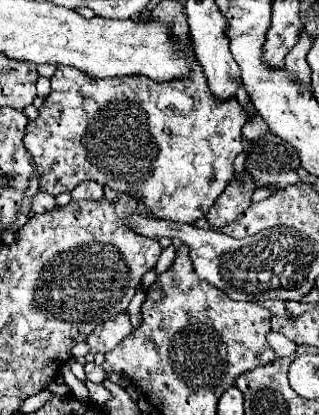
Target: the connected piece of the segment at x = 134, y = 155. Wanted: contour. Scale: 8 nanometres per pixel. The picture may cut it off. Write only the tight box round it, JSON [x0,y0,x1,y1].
[24,50,248,224]

